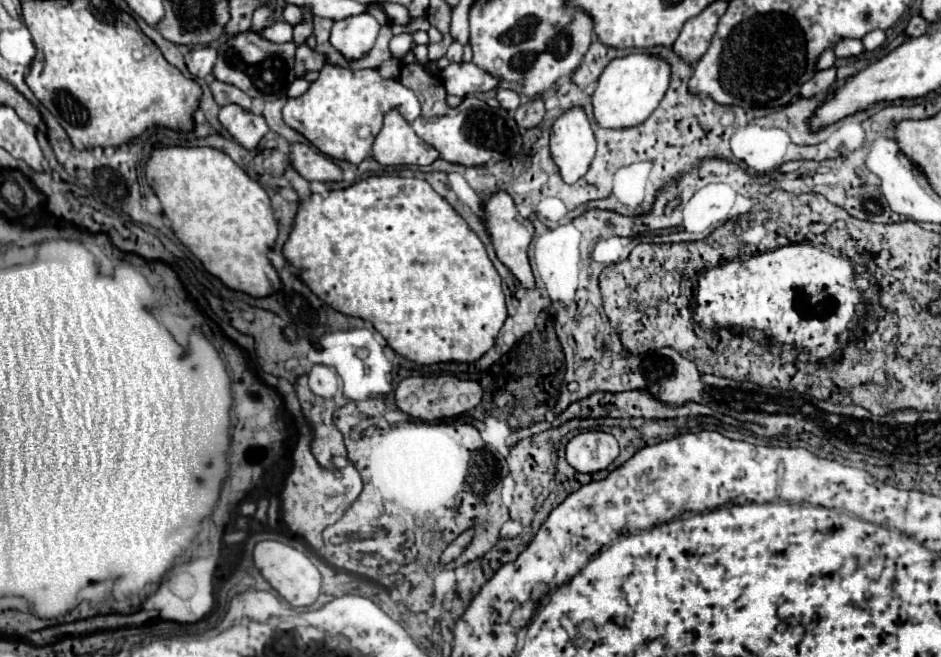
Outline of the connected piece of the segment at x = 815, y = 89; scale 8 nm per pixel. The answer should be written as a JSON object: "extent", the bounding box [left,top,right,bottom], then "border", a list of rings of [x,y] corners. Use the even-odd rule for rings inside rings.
{"extent":[800,67,836,97],"border":[[[830,67],[830,69],[824,69],[824,71],[816,71],[814,77],[800,87],[800,95],[802,97],[822,95],[834,83],[834,79],[836,79],[836,67]]]}

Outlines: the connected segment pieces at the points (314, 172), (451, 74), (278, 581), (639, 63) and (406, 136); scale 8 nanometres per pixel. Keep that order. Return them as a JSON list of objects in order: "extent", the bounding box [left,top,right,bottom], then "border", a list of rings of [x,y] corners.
[{"extent":[290,143,340,181],"border":[[[292,143],[290,165],[308,181],[340,181],[336,162],[306,143]]]},{"extent":[440,63,500,95],"border":[[[450,63],[440,71],[440,79],[450,95],[474,95],[500,87],[500,77],[492,75],[474,63]]]},{"extent":[254,541,322,607],"border":[[[262,541],[254,547],[254,565],[260,569],[262,577],[292,605],[292,607],[308,607],[320,595],[322,577],[316,565],[298,549],[284,545],[280,541]]]},{"extent":[592,53,672,129],"border":[[[630,53],[608,63],[598,79],[598,87],[592,93],[594,117],[602,127],[624,129],[644,123],[648,115],[658,107],[664,93],[668,91],[672,77],[670,63],[650,53]]]},{"extent":[372,109,438,165],"border":[[[390,109],[374,141],[372,157],[382,165],[430,165],[438,159],[438,151],[422,141],[396,109]]]}]

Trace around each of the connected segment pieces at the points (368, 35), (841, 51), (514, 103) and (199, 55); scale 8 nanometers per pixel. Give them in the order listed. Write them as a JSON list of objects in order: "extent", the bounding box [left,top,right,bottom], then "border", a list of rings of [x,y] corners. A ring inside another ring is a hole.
[{"extent":[330,13,380,59],"border":[[[362,13],[356,17],[348,17],[336,21],[332,27],[330,43],[348,59],[358,59],[364,51],[372,49],[376,35],[380,31],[380,23],[374,15]]]},{"extent":[834,39,864,57],"border":[[[840,39],[834,47],[834,53],[838,57],[858,57],[864,53],[864,45],[860,39]]]},{"extent":[496,89,520,111],"border":[[[498,89],[496,99],[500,101],[500,105],[506,111],[516,111],[516,107],[520,105],[520,95],[516,91],[512,91],[512,89]]]},{"extent":[186,47,216,79],"border":[[[212,47],[192,49],[186,55],[186,65],[188,65],[188,71],[194,77],[200,77],[200,79],[210,77],[210,73],[212,73],[212,69],[216,65],[216,49],[212,49]]]}]

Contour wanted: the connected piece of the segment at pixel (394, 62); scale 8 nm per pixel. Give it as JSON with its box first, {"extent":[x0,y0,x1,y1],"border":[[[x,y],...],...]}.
{"extent":[378,57,400,79],"border":[[[392,57],[392,59],[388,59],[388,61],[384,61],[380,67],[378,67],[378,73],[382,75],[382,77],[388,77],[388,79],[396,79],[398,75],[400,75],[400,61],[396,59],[396,57]]]}

